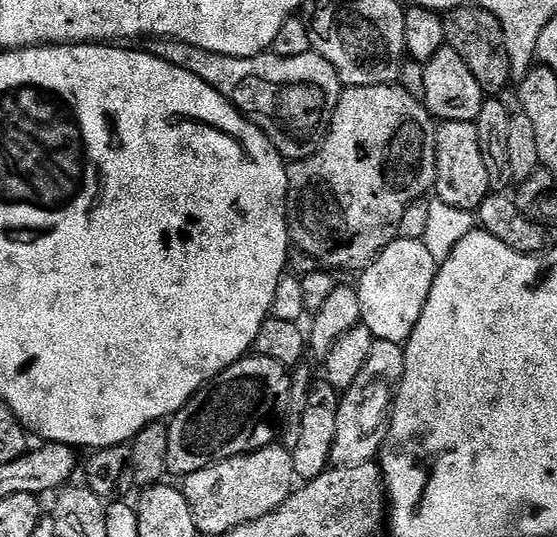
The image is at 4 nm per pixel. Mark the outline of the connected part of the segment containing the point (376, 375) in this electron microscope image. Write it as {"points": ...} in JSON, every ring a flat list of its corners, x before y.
{"points":[[394,341,373,342,370,349,370,357,364,362,364,368,357,371,356,379,343,392,340,408,338,409,338,429,334,433,334,445,332,446,332,467,349,467,350,465,366,465,373,462,380,454,380,448,384,442,386,434,385,428,367,427,360,414,364,411,364,406,368,403,368,398,372,395,372,390,379,383,399,384,404,376,404,348]]}

